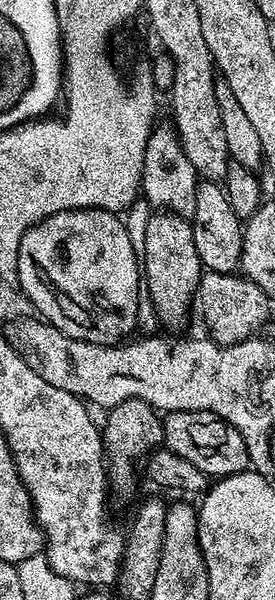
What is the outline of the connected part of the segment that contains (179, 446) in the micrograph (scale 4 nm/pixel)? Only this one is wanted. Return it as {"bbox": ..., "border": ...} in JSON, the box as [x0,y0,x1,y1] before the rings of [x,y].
{"bbox":[163,411,249,477],"border":[[[170,411],[163,416],[163,421],[163,446],[198,465],[198,469],[209,477],[236,475],[239,471],[249,470],[248,450],[246,441],[242,441],[242,433],[222,417],[209,411]]]}

